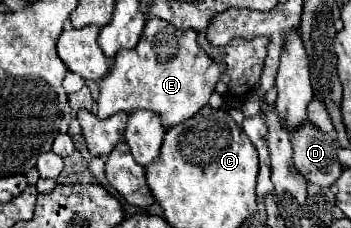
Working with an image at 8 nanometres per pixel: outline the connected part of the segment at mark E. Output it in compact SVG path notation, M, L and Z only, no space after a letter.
M157 17L149 19L137 47L131 51L119 51L111 71L101 79L97 117L107 119L119 111L133 113L149 109L161 117L161 123L167 129L193 117L209 103L209 97L223 73L223 65L211 61L195 39L197 35L193 29L181 31Z

